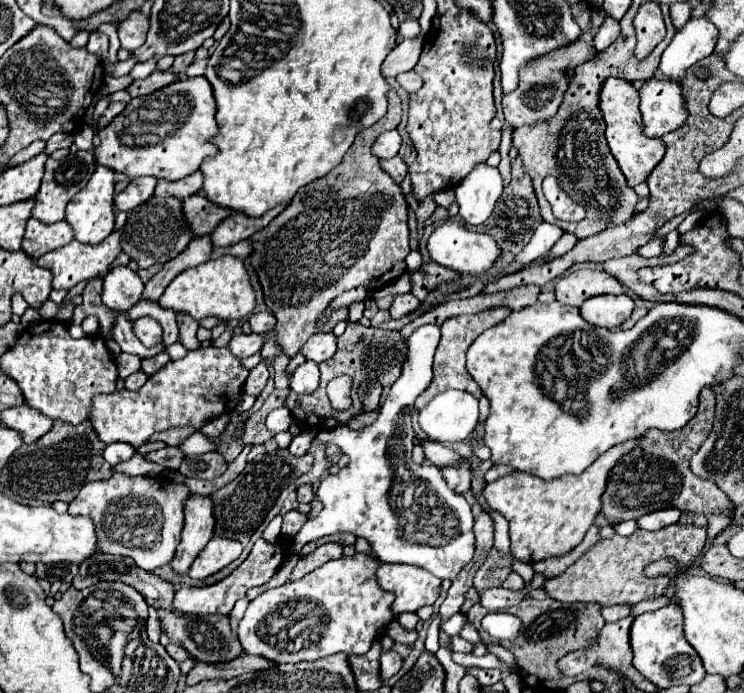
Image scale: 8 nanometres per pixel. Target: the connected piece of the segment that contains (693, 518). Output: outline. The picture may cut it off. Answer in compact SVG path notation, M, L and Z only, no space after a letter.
M684 513L684 515L680 517L680 521L678 521L678 523L682 523L682 525L706 527L706 515L702 515L702 513Z

